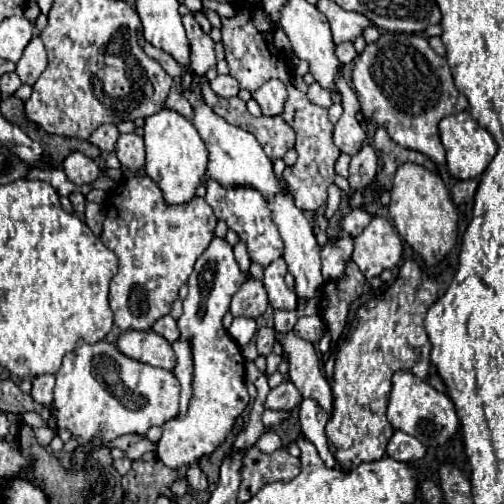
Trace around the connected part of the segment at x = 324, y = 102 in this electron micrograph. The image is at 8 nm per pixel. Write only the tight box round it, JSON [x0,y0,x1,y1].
[307,83,333,109]

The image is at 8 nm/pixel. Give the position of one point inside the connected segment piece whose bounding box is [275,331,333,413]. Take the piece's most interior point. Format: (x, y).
(304, 371)

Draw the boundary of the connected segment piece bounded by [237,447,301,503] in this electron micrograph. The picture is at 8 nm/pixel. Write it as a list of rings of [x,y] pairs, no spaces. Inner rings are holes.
[[[251,447],[243,459],[243,471],[241,471],[243,481],[237,501],[245,503],[267,483],[291,481],[293,477],[297,477],[299,467],[301,467],[299,459],[289,455],[287,449],[277,449],[275,453],[265,455],[259,449]]]

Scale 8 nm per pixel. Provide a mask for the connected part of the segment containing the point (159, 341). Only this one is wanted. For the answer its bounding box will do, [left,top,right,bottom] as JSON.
[115,329,175,369]

